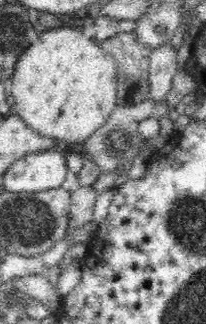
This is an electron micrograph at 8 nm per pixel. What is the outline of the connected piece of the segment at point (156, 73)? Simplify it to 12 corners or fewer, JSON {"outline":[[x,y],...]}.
{"outline":[[176,49],[152,51],[149,97],[168,103],[176,74]]}

